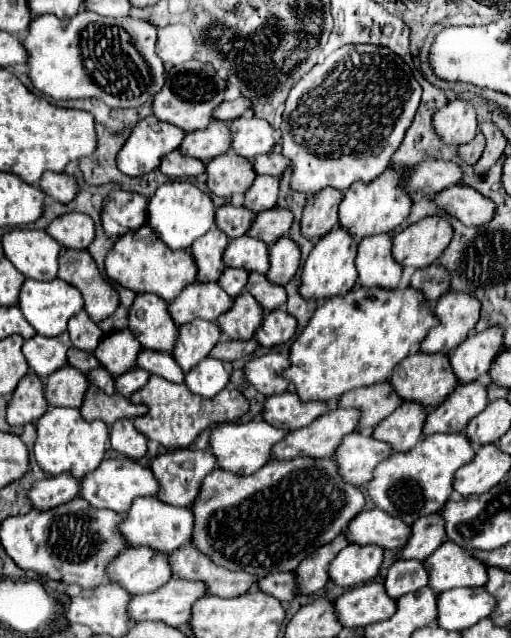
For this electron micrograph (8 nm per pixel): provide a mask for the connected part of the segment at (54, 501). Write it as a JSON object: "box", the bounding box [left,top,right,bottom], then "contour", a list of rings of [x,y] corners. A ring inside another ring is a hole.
{"box":[30,473,80,511],"contour":[[[60,473],[38,481],[30,491],[30,501],[36,509],[46,511],[72,501],[80,493],[80,481],[72,473]]]}

